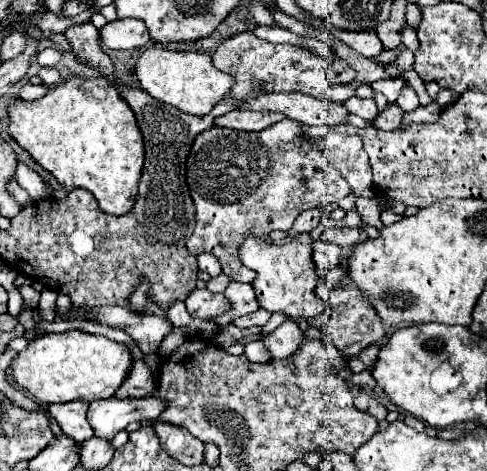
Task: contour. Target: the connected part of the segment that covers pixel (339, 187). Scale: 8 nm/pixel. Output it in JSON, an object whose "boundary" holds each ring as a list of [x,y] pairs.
{"boundary":[[[284,118],[282,122],[262,132],[238,132],[214,126],[194,140],[194,146],[186,162],[186,178],[192,200],[196,204],[196,228],[190,240],[186,242],[192,254],[198,256],[202,252],[210,252],[218,258],[218,262],[222,264],[222,272],[230,280],[252,282],[256,274],[248,270],[238,256],[244,238],[250,232],[252,236],[266,236],[278,228],[292,228],[300,212],[316,206],[336,204],[338,200],[348,196],[348,182],[330,162],[324,162],[322,152],[310,142],[312,136],[306,136],[306,140],[304,136],[306,134],[302,132],[302,124]]]}

